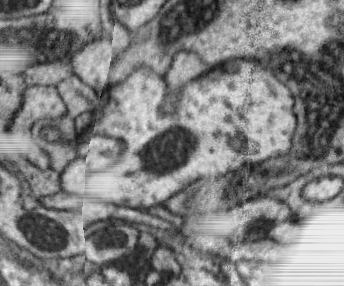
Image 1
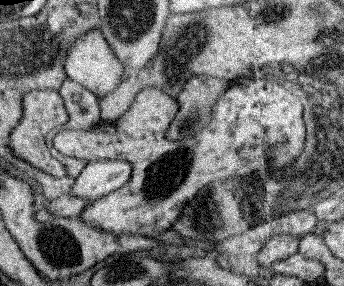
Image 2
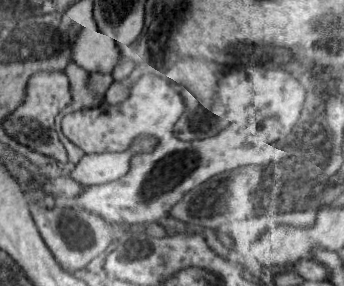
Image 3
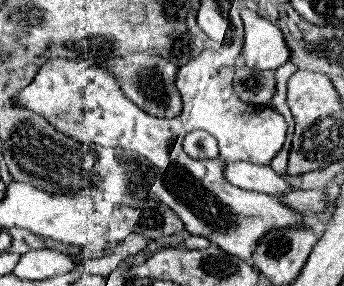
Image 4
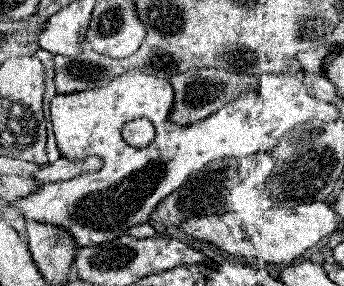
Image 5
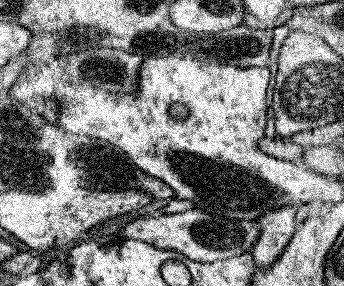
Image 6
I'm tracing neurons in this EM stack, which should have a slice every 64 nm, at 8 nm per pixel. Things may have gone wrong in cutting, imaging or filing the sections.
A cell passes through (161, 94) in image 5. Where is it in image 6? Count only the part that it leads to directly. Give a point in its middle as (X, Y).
(212, 159)

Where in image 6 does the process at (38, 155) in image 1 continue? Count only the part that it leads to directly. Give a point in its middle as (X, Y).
(314, 85)

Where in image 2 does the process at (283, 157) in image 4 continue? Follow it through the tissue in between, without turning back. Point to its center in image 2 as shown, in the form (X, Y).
(75, 165)

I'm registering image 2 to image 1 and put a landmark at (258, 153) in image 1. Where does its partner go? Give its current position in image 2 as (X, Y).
(275, 163)

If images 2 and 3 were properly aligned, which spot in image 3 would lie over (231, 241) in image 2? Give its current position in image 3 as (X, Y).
(228, 227)

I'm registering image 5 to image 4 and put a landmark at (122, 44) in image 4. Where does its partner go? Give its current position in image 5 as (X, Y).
(225, 56)

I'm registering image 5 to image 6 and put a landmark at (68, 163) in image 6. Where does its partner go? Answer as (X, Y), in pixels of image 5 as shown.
(249, 181)

